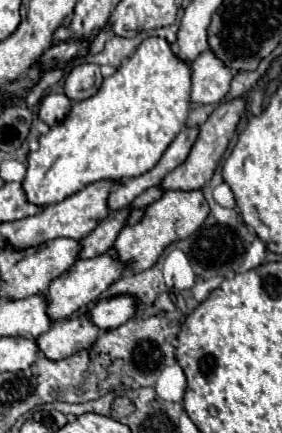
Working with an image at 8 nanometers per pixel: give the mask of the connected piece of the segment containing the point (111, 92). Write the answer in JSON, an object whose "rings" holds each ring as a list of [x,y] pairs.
{"rings":[[[146,37],[134,55],[120,65],[114,75],[104,79],[94,97],[74,103],[68,117],[40,137],[40,149],[28,155],[28,173],[22,181],[28,201],[36,205],[50,205],[82,191],[92,181],[130,179],[150,171],[188,119],[190,87],[190,65],[186,65],[186,61],[178,61],[178,55],[164,37]]]}

